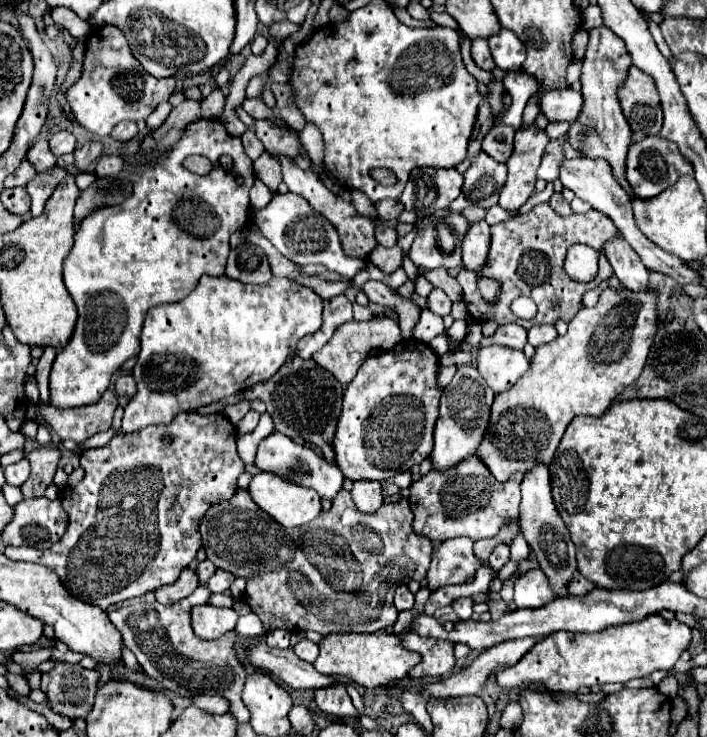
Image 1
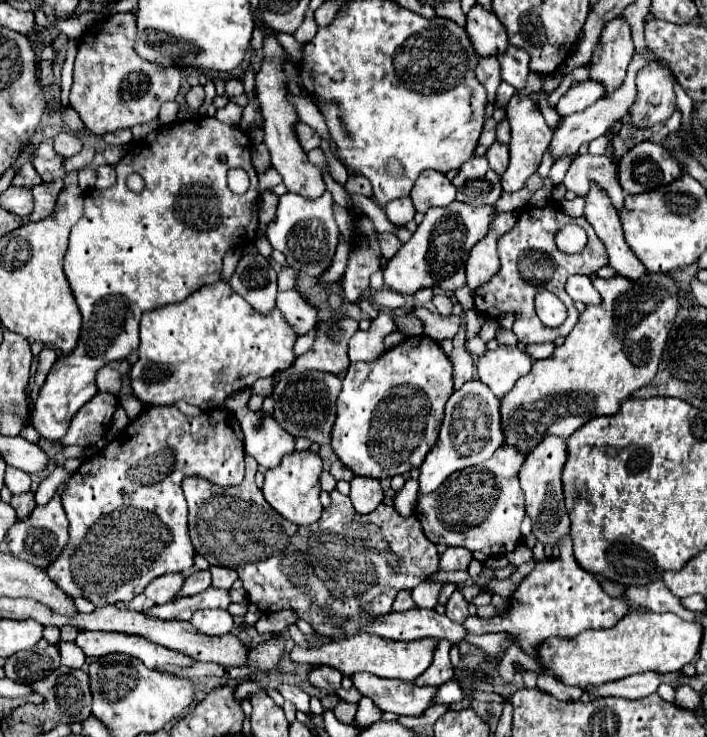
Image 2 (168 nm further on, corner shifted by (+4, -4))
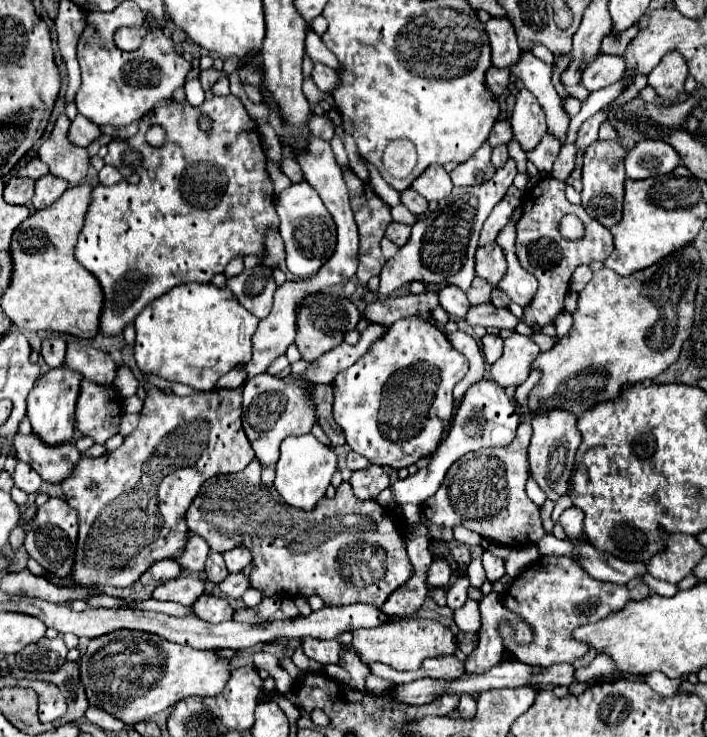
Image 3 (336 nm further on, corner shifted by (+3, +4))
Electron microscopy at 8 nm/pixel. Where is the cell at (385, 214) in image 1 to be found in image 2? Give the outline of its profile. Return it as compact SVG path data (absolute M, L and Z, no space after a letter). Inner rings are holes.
M395 199L395 201L389 201L385 205L385 213L387 213L387 219L395 225L405 225L413 219L415 215L415 207L409 199Z

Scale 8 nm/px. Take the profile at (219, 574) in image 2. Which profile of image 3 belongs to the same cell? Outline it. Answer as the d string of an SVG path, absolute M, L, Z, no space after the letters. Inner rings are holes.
M236 547L236 549L232 549L232 551L226 551L226 553L222 553L224 555L224 561L226 561L226 567L228 567L228 571L230 573L240 573L250 561L252 561L252 555L250 555L250 551L246 549L246 547Z

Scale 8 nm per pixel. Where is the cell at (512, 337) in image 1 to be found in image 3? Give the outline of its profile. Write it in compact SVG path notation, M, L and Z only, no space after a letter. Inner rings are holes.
M484 303L484 305L476 305L468 311L468 317L466 321L476 327L476 325L482 325L482 327L492 327L492 329L514 329L518 319L510 313L510 309L500 309L500 307L494 307L492 303Z

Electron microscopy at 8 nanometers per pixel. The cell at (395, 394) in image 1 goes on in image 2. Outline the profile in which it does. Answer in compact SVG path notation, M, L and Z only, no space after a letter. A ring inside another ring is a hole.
M409 337L393 349L387 349L379 359L349 365L343 377L343 389L337 399L337 421L331 433L331 447L341 463L353 471L355 477L385 479L409 473L419 467L435 445L443 421L443 407L453 393L453 367L441 347L429 337Z

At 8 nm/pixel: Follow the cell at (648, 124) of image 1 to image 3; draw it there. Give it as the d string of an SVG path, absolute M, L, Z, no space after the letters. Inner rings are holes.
M672 51L666 53L662 61L650 71L648 85L652 85L664 101L674 101L684 91L686 77L688 77L688 65L684 63L684 57Z

